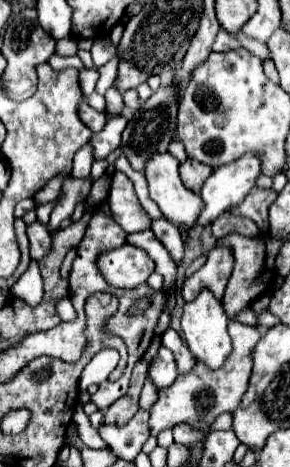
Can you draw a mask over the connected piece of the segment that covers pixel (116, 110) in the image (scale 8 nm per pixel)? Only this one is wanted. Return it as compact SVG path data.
M109 87L107 91L105 91L105 99L107 99L107 111L109 111L109 115L119 115L119 113L123 113L123 97L121 97L121 91L119 89L113 89L113 87Z

